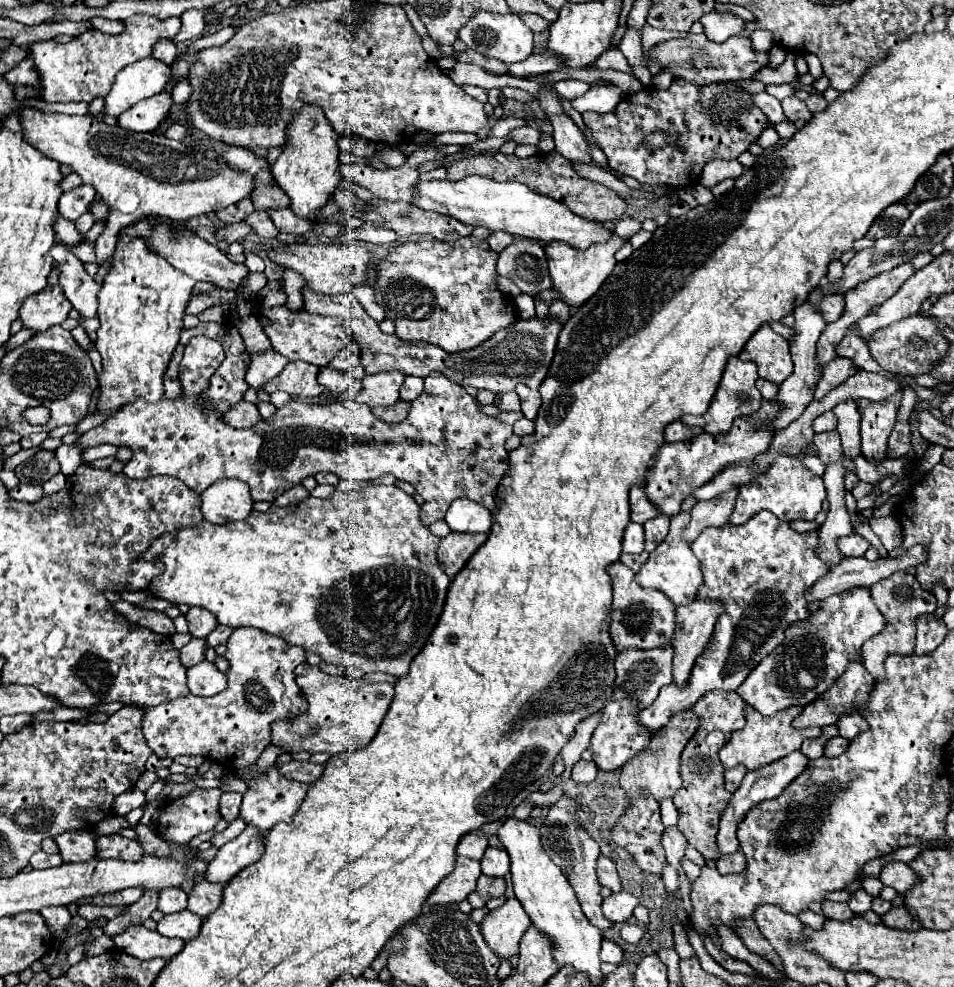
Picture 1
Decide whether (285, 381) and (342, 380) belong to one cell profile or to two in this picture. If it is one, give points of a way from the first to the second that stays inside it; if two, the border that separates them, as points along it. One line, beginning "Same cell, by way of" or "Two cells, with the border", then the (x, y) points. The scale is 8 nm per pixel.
Two cells, with the border (319, 368), (317, 381), (324, 388), (328, 389), (328, 394)

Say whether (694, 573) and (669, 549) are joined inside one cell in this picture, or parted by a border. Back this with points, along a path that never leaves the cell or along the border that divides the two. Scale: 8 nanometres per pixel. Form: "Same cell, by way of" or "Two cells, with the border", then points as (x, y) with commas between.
Same cell, by way of (684, 558)

